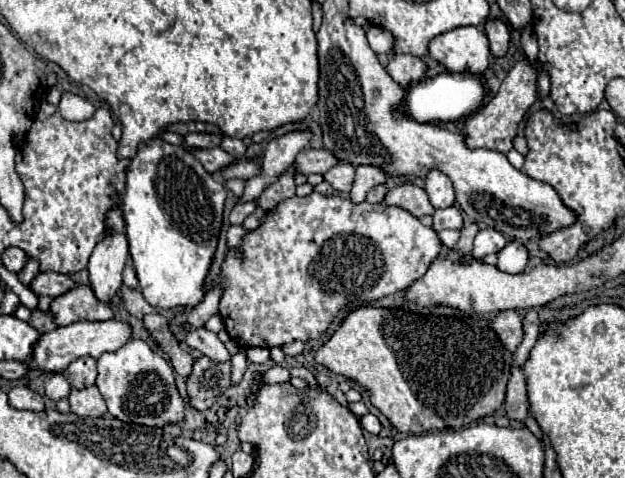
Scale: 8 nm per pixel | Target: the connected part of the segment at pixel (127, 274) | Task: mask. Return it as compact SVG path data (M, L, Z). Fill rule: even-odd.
M127 258L127 264L125 264L125 272L123 272L123 284L127 288L137 288L137 276L135 276L135 268L133 268L133 262Z

